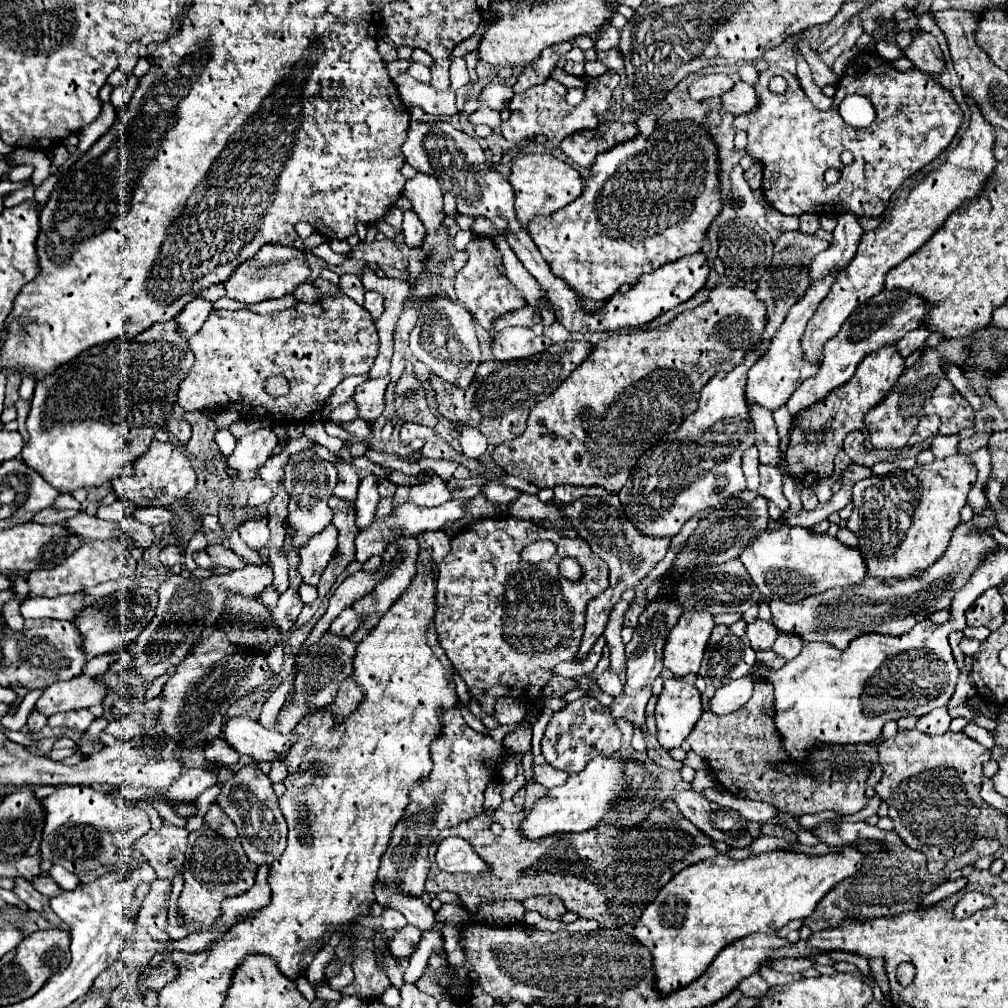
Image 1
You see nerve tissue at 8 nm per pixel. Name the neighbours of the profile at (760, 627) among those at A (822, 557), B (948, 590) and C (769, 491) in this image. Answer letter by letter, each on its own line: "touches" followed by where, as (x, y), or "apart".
A: apart
B: touches (775, 628)
C: apart

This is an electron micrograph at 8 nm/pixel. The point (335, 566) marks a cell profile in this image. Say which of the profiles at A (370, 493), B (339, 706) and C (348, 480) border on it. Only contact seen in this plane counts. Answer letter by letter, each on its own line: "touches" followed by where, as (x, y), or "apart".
A: touches (356, 516)
B: apart
C: touches (343, 499)

